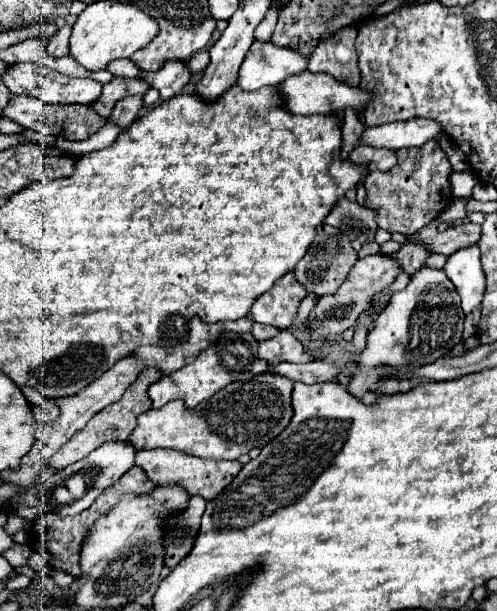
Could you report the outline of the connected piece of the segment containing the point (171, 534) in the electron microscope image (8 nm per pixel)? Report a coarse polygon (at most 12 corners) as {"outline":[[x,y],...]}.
{"outline":[[199,495],[187,509],[163,519],[165,569],[185,559],[199,535],[207,501]]}

